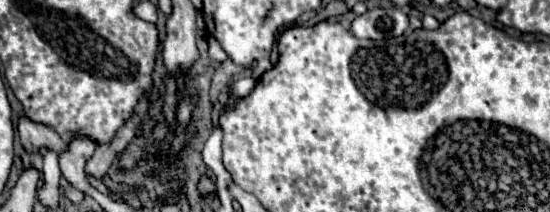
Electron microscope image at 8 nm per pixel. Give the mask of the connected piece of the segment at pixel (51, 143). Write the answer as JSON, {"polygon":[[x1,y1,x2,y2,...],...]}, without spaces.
{"polygon":[[22,115,18,119,18,135,20,135,20,141,26,151,36,151,36,149,48,147,48,149,54,149,56,153,60,153,66,149,66,143,52,127,36,123,36,121,28,119,26,115]]}

